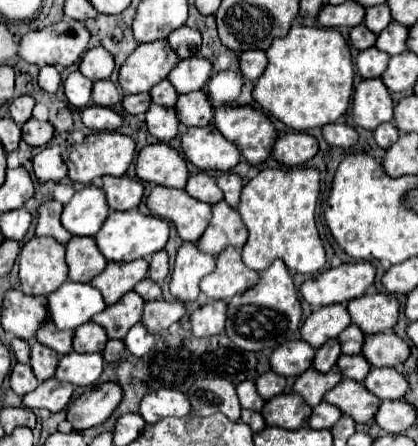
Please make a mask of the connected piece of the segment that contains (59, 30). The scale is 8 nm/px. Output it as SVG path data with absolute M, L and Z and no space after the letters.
M65 17L41 31L29 31L21 37L19 57L27 63L43 65L63 65L69 67L77 63L89 49L91 31L83 21Z

